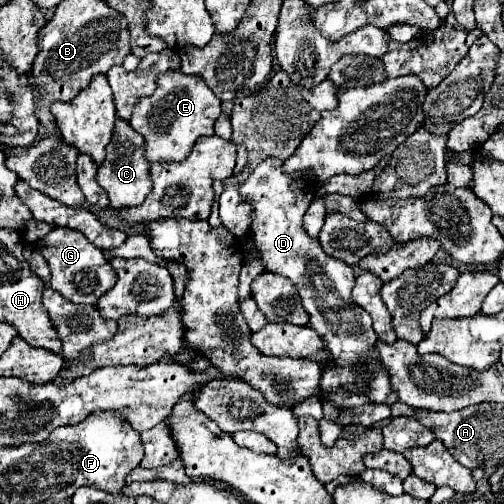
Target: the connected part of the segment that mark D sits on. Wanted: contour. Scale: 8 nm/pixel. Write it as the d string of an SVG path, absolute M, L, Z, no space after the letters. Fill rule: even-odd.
M269 157L253 169L251 177L239 187L239 193L255 209L251 237L261 251L265 269L289 277L299 287L299 297L305 311L309 313L309 325L319 333L319 337L323 337L329 367L321 377L319 389L331 393L347 389L365 393L375 405L393 405L397 395L389 383L387 369L383 365L371 365L377 341L377 335L371 327L371 317L363 307L351 303L355 271L347 263L325 255L325 251L319 247L319 241L311 239L303 229L303 215L315 197L311 187L303 181L291 179L283 171L281 159ZM357 365L365 365L365 371L361 373Z

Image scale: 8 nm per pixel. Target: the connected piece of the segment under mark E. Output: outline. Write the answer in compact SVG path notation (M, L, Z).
M167 71L159 75L157 89L149 97L141 97L129 119L131 127L147 141L147 161L179 161L191 153L199 137L215 135L215 121L221 115L221 101L207 87L203 77L185 75L181 71Z

